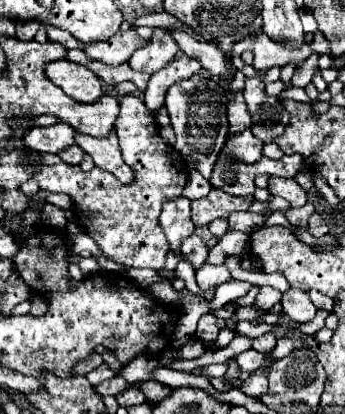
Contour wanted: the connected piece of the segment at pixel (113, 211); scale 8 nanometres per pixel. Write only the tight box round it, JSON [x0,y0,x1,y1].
[24,96,188,270]

